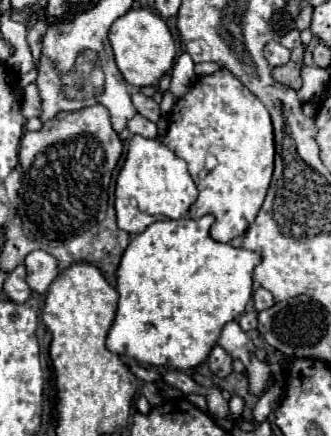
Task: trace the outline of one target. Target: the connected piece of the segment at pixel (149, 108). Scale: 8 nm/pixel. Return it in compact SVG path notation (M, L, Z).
M136 92L136 94L132 94L132 104L134 104L134 108L136 108L144 118L148 118L148 120L152 120L152 122L158 122L158 118L160 118L160 108L158 108L158 104L156 104L150 96L144 96L142 92Z

